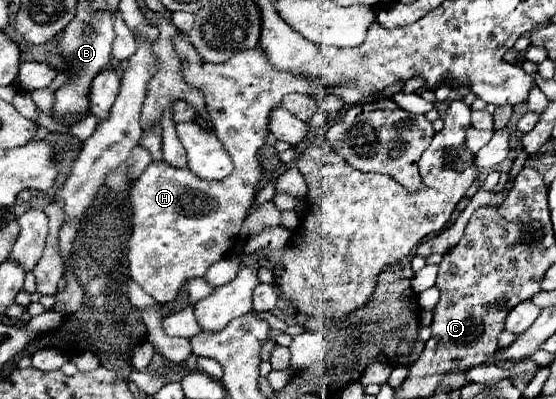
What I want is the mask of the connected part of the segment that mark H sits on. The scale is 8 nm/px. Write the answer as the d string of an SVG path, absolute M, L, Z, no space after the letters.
M177 32L173 36L173 48L181 56L181 70L183 70L181 76L185 78L185 82L189 82L189 86L197 88L205 96L213 130L231 156L234 168L229 178L219 180L219 182L209 182L209 180L197 178L193 172L171 168L165 162L151 162L133 184L129 192L131 208L133 208L133 232L129 238L129 254L127 254L129 274L159 304L171 302L177 296L179 288L189 278L201 278L213 262L227 256L229 250L239 242L239 228L245 220L247 210L251 208L257 196L257 186L263 178L259 150L265 146L265 138L269 134L269 118L271 118L273 108L277 108L283 96L289 92L323 100L329 88L329 84L321 80L313 80L309 76L297 76L293 72L281 72L273 68L261 46L251 48L247 52L237 52L233 58L221 64L205 62L199 56L199 52L193 48L193 44L189 42L189 36L183 32Z

